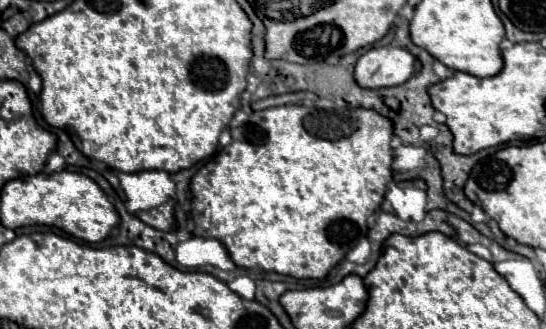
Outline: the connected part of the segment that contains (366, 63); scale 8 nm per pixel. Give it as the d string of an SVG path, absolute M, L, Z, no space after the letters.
M376 46L358 58L354 76L362 88L390 88L412 76L414 62L414 54L402 46Z

